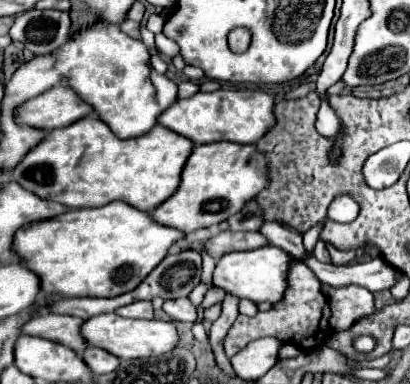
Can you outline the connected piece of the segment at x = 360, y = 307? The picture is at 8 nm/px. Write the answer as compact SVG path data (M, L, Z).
M322 285L322 293L326 295L331 309L329 323L334 331L350 329L358 319L368 317L376 311L374 297L366 287L360 285L344 285L344 287L330 287Z

